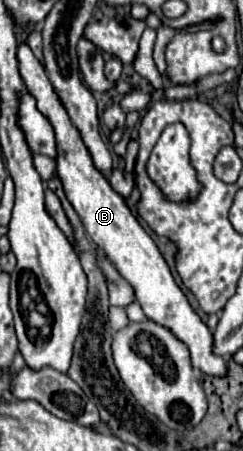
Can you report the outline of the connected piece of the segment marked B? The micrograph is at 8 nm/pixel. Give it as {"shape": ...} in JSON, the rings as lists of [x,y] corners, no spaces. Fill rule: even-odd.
{"shape":[[[28,45],[18,47],[18,65],[20,65],[20,75],[26,83],[26,87],[36,97],[38,109],[50,119],[50,123],[56,131],[56,141],[58,141],[58,157],[56,157],[58,171],[56,173],[64,185],[64,193],[66,193],[68,201],[72,203],[72,207],[80,215],[90,239],[110,257],[110,261],[114,263],[118,273],[134,287],[136,299],[138,299],[142,311],[146,313],[146,317],[150,321],[170,329],[174,333],[174,337],[180,339],[188,347],[188,351],[192,355],[192,367],[196,367],[208,375],[226,373],[226,363],[222,361],[222,357],[212,353],[212,333],[208,331],[206,323],[194,313],[186,295],[174,283],[172,273],[170,273],[166,261],[162,259],[158,247],[154,245],[150,235],[140,227],[136,217],[130,213],[124,199],[110,187],[110,183],[102,177],[102,173],[98,173],[94,169],[94,163],[90,161],[90,153],[84,147],[78,129],[72,125],[50,79],[46,77],[44,67],[32,55]]]}

